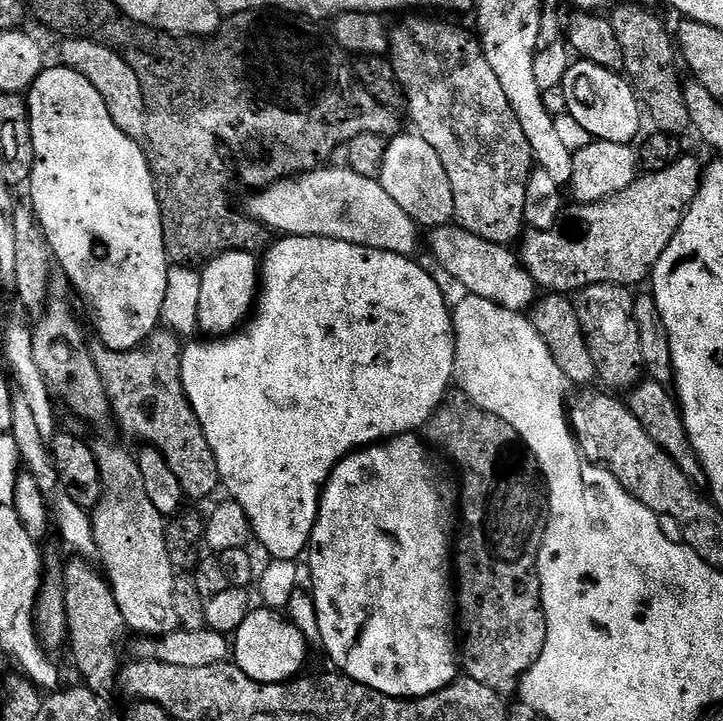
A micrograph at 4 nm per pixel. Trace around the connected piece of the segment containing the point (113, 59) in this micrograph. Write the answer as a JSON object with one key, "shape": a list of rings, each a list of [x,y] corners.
{"shape":[[[64,38],[60,44],[59,63],[63,67],[74,70],[102,94],[102,102],[106,102],[106,110],[110,110],[110,118],[114,118],[114,126],[122,130],[132,140],[143,141],[146,137],[146,102],[142,98],[142,86],[138,86],[138,74],[130,70],[126,58],[114,54],[110,46],[102,46],[93,40]]]}

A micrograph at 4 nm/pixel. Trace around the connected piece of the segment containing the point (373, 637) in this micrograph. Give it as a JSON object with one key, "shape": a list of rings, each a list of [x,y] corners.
{"shape":[[[409,434],[407,436],[394,436],[390,440],[385,440],[378,444],[373,444],[366,448],[361,448],[352,453],[350,456],[344,457],[340,461],[340,465],[328,476],[328,483],[324,485],[324,491],[320,494],[320,509],[316,515],[316,525],[312,531],[312,539],[308,541],[308,551],[306,553],[306,563],[312,572],[312,582],[310,585],[310,595],[314,606],[318,610],[318,630],[320,631],[320,644],[322,648],[328,651],[328,656],[333,660],[335,667],[339,669],[343,675],[348,676],[352,680],[362,682],[366,686],[370,686],[374,690],[378,690],[387,696],[395,696],[397,698],[415,698],[418,696],[429,696],[438,690],[442,690],[447,684],[452,683],[458,676],[458,640],[452,637],[452,628],[454,632],[454,524],[452,528],[452,519],[458,516],[458,488],[450,477],[444,473],[442,465],[436,461],[437,453],[423,439],[419,440],[419,435]]]}

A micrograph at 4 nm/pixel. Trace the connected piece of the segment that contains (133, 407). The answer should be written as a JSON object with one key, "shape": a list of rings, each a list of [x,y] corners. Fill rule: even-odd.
{"shape":[[[160,326],[142,341],[138,348],[131,348],[125,352],[115,352],[103,346],[92,348],[92,360],[98,366],[98,374],[108,391],[108,402],[111,415],[116,416],[120,428],[132,440],[141,440],[166,458],[166,466],[174,470],[174,478],[182,486],[185,497],[191,500],[207,501],[214,489],[221,481],[218,462],[214,458],[214,450],[204,437],[202,426],[186,398],[186,390],[180,381],[180,354],[182,351],[181,337],[175,332]]]}

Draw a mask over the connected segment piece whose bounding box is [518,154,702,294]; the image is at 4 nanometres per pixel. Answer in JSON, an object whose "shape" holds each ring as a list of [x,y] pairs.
{"shape":[[[681,155],[668,169],[637,175],[630,187],[607,200],[569,207],[566,216],[572,219],[572,224],[565,223],[541,232],[525,231],[518,244],[520,260],[531,273],[537,287],[548,294],[575,294],[595,284],[633,286],[643,280],[645,283],[656,268],[658,258],[662,258],[666,246],[670,246],[682,218],[688,213],[688,207],[694,202],[701,179],[702,164],[692,156]]]}

